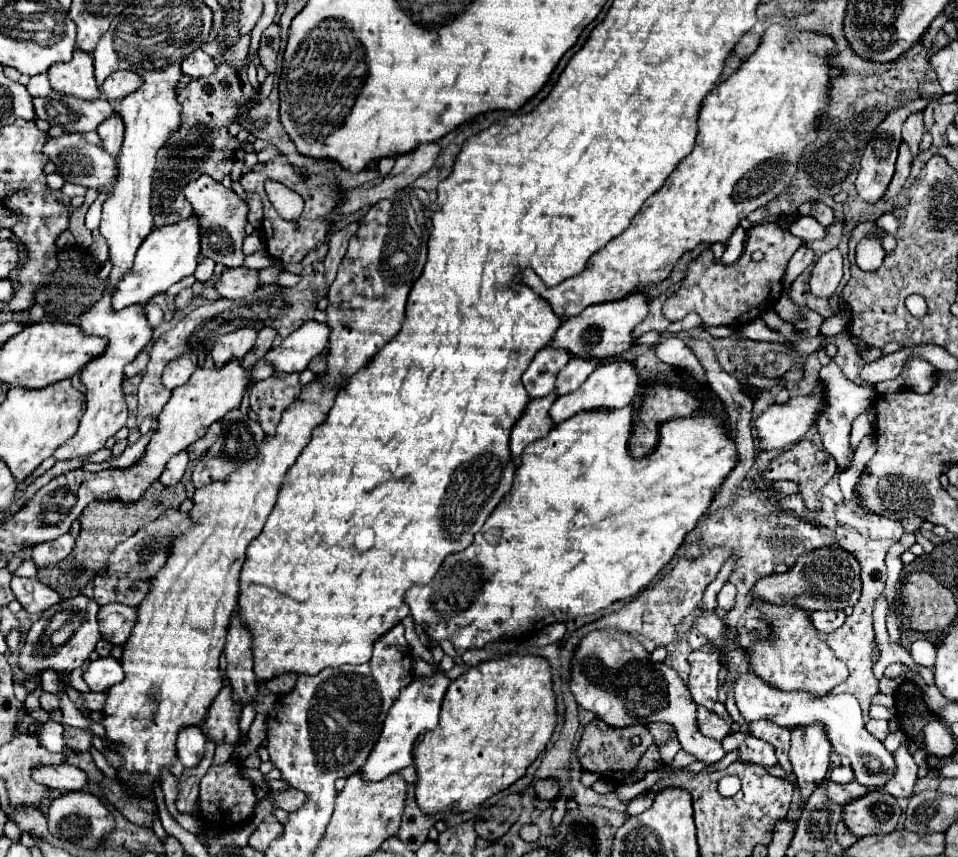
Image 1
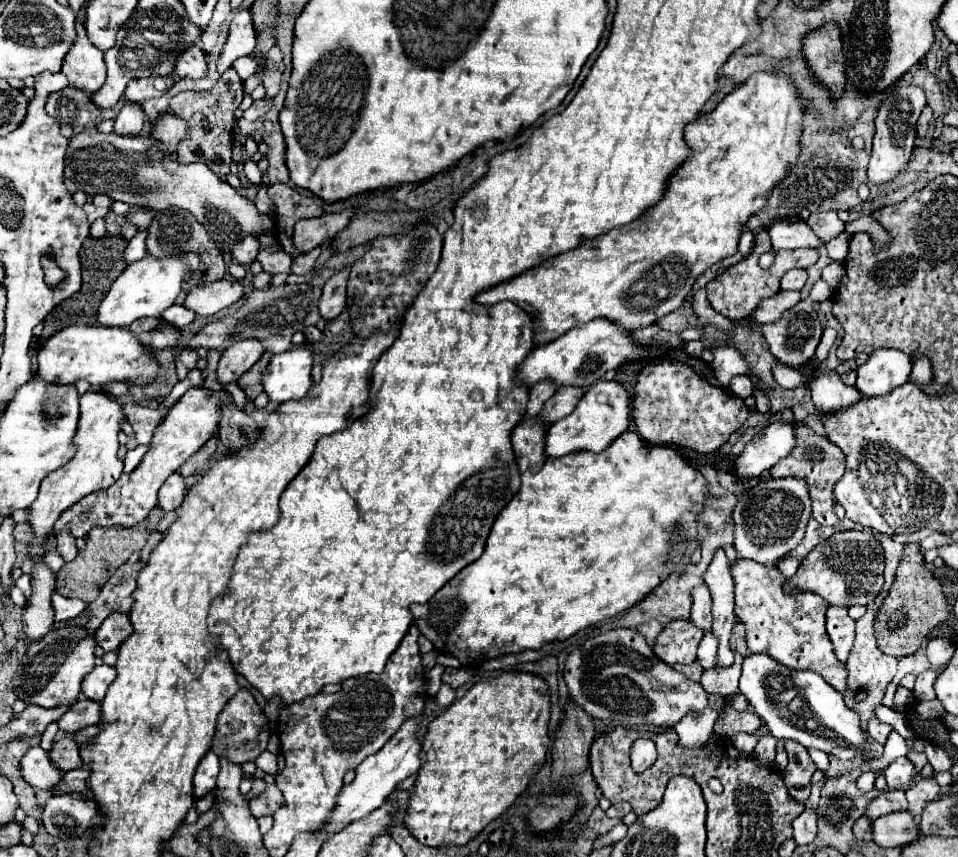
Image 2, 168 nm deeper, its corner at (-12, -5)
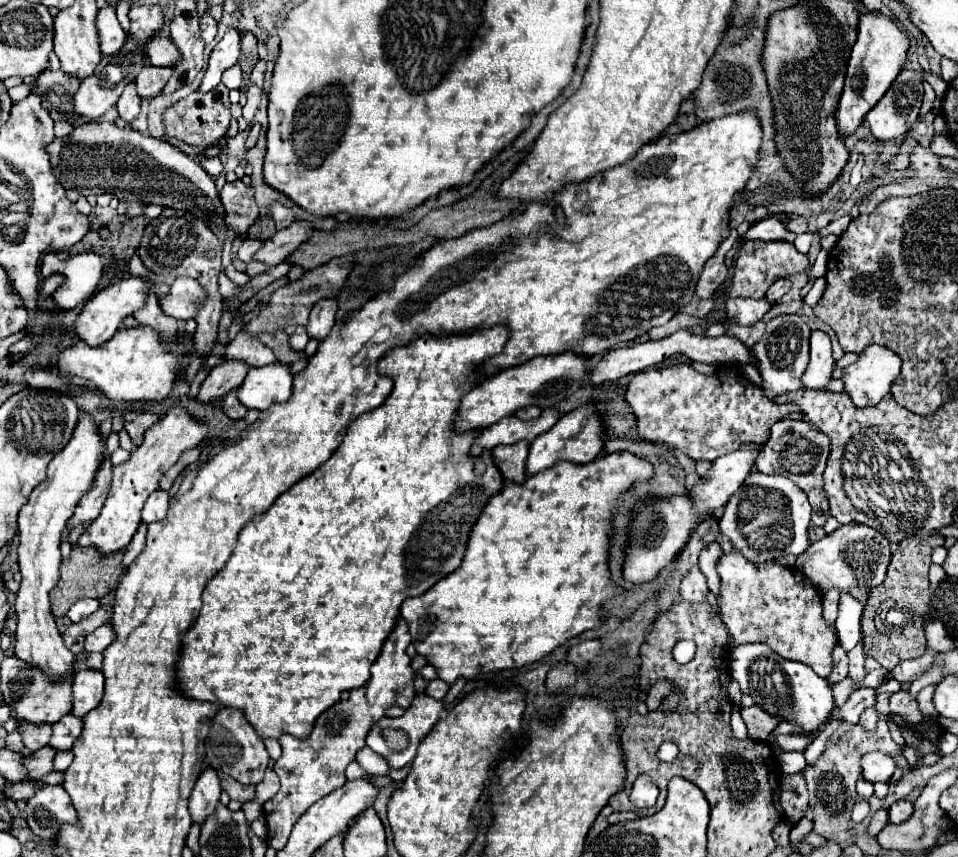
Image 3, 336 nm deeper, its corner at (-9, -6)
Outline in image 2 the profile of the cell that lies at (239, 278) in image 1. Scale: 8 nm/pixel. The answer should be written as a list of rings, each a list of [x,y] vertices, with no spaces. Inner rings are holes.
[[[221,279],[207,285],[197,285],[185,297],[185,307],[201,317],[211,317],[221,309],[237,303],[243,297],[243,285],[235,279]]]

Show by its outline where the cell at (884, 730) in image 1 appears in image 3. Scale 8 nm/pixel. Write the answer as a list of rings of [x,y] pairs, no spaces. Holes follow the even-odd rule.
[[[868,708],[868,710],[862,712],[862,716],[860,716],[860,726],[862,726],[866,732],[874,734],[874,732],[876,732],[876,722],[878,722],[878,712],[876,712],[874,708]]]

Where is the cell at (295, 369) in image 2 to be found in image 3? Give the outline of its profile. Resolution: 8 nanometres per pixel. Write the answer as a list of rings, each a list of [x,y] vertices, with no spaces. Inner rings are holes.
[[[274,362],[260,368],[250,368],[244,378],[238,398],[244,406],[266,410],[274,402],[286,402],[292,396],[294,374],[288,364]]]

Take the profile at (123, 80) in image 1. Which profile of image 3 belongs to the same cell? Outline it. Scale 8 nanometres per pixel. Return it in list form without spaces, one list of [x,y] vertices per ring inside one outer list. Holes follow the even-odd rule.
[[[146,66],[138,76],[136,76],[136,92],[142,98],[154,98],[162,92],[166,86],[166,80],[170,80],[172,68],[154,68]]]

